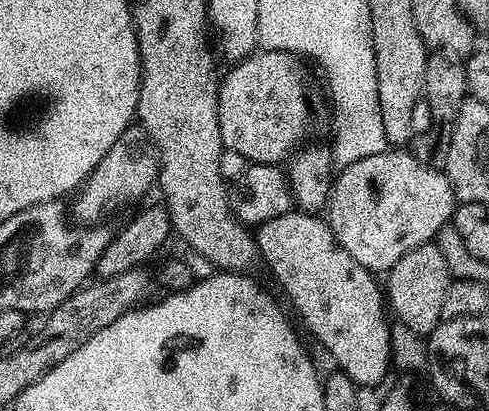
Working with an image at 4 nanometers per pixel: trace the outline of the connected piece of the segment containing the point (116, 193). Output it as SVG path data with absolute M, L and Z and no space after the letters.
M139 124L129 125L122 135L118 135L114 147L102 155L102 163L94 167L87 181L80 186L78 192L70 201L70 217L73 222L84 227L91 227L107 222L107 217L111 213L116 213L119 209L127 207L131 201L136 201L148 188L155 186L158 181L160 162L156 155L156 150L146 147L144 130Z

